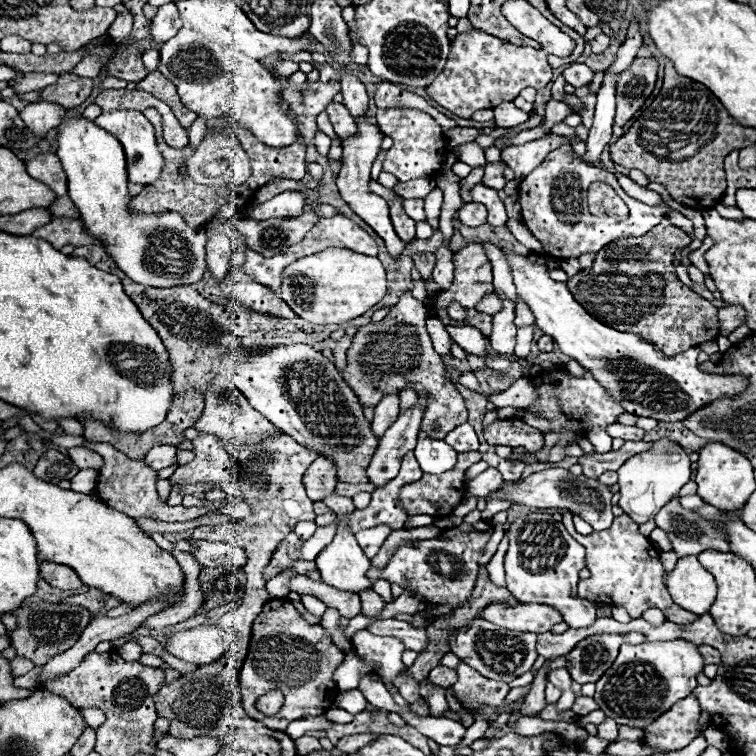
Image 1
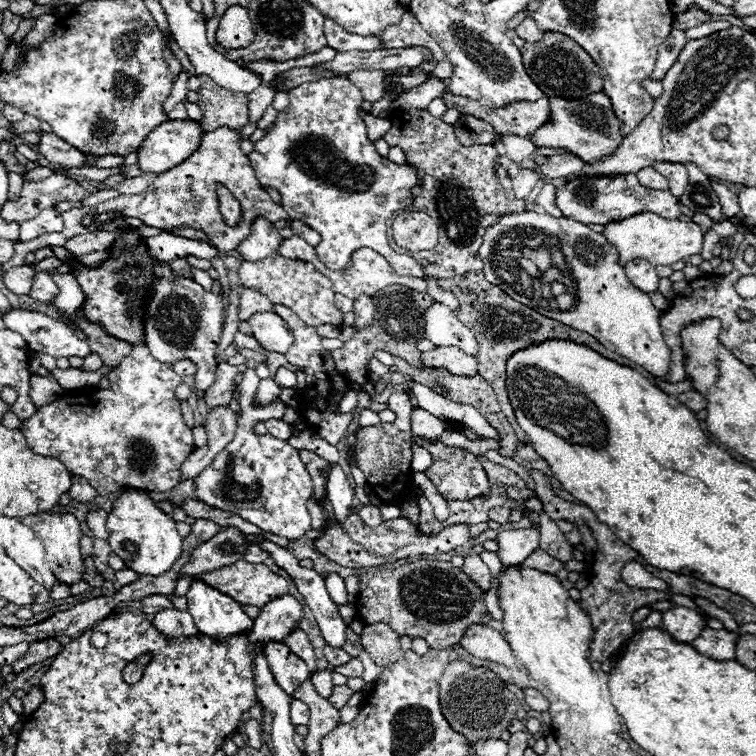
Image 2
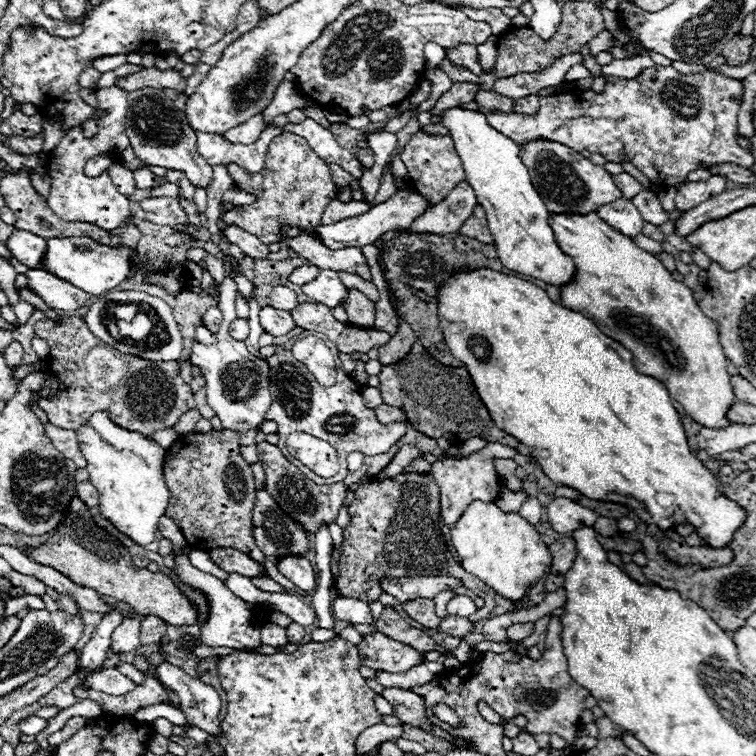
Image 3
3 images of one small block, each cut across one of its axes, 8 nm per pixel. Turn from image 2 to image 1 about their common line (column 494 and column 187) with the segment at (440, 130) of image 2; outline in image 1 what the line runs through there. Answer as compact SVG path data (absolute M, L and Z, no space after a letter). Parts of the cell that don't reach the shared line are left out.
M148 108L142 112L144 116L150 121L156 132L156 144L160 148L160 154L164 158L164 168L162 168L162 176L154 182L154 184L148 184L138 196L132 198L130 202L130 208L134 210L140 210L140 212L164 212L164 210L172 210L172 212L180 212L184 216L184 220L198 228L198 226L204 226L208 218L212 218L218 208L224 204L220 196L216 196L216 188L208 188L208 186L202 186L202 184L196 184L188 178L188 172L186 172L186 160L190 158L190 154L194 150L176 150L176 148L170 148L166 144L162 134L162 120L158 112L153 108Z

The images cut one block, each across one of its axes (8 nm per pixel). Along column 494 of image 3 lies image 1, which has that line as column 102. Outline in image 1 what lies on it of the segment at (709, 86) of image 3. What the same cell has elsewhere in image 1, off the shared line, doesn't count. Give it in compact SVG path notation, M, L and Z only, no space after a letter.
M116 110L116 112L102 112L94 124L98 124L98 128L104 128L106 132L114 134L126 152L126 164L128 164L128 180L130 182L138 182L138 184L152 184L154 180L160 178L160 170L162 170L162 156L158 152L156 146L156 138L154 138L154 128L152 124L144 118L142 112L136 110Z

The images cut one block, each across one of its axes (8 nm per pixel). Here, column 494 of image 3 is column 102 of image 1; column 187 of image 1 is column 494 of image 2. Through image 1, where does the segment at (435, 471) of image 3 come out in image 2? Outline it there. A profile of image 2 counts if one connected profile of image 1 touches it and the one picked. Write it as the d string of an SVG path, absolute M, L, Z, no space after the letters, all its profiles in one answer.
M496 506L496 508L488 510L488 518L498 522L498 524L508 522L508 516L510 516L510 508L506 508L506 506Z

